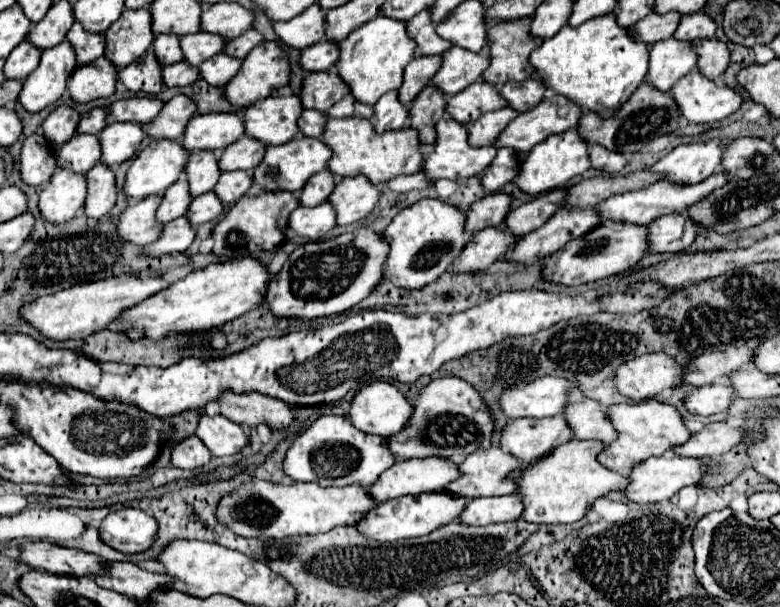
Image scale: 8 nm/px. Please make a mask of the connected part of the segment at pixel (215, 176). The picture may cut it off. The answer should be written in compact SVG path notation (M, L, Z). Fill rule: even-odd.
M209 151L193 153L187 161L185 173L189 177L189 187L193 197L213 191L213 185L217 185L221 177L221 169L217 169L217 155Z

